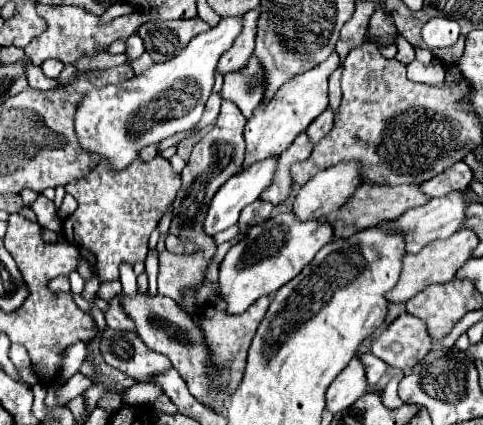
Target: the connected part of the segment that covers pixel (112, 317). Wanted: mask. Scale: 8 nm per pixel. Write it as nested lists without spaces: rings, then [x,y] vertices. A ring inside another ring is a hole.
[[[119,299],[109,301],[109,309],[105,311],[105,321],[111,329],[135,331],[135,323],[131,323],[131,319],[127,319],[127,315],[123,315],[123,311],[119,311]]]

